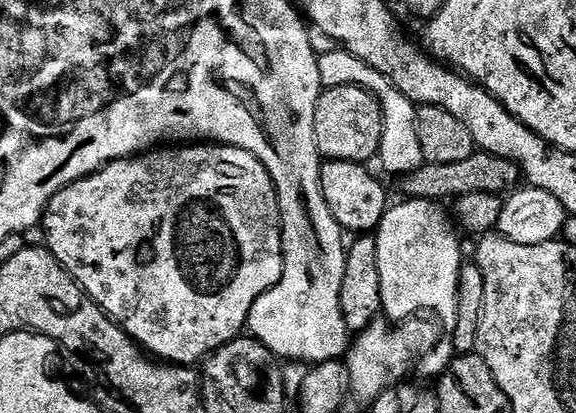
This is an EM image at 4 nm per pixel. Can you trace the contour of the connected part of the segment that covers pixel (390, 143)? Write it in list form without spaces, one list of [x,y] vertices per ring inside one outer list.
[[[335,54],[319,57],[319,73],[324,89],[356,84],[372,92],[381,102],[383,111],[383,133],[377,157],[378,163],[383,163],[385,171],[399,172],[398,174],[417,170],[425,162],[421,154],[421,141],[417,138],[417,122],[415,121],[417,105],[409,98],[405,98],[405,94],[397,91],[393,82],[389,82],[389,78],[385,78],[380,72],[375,72],[366,66],[356,66],[347,58],[338,60],[337,57],[338,55]]]

